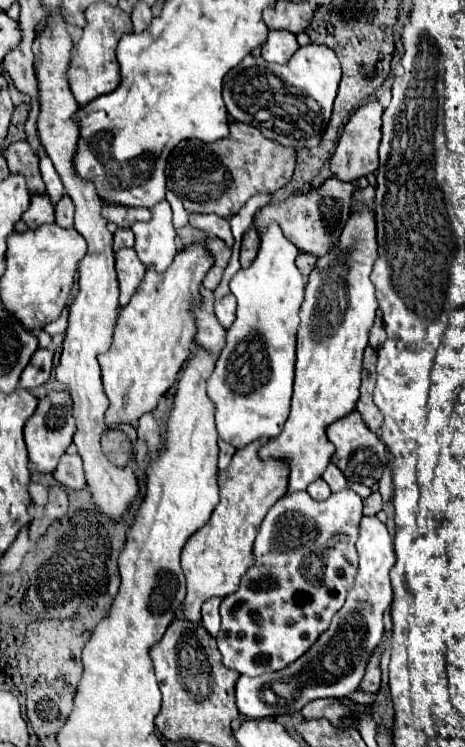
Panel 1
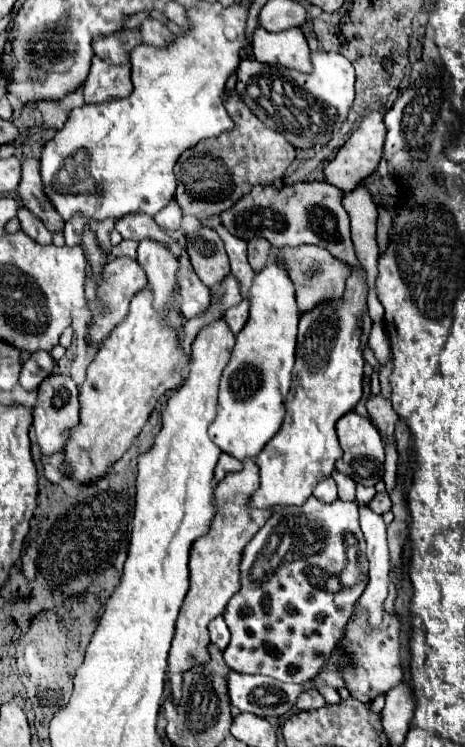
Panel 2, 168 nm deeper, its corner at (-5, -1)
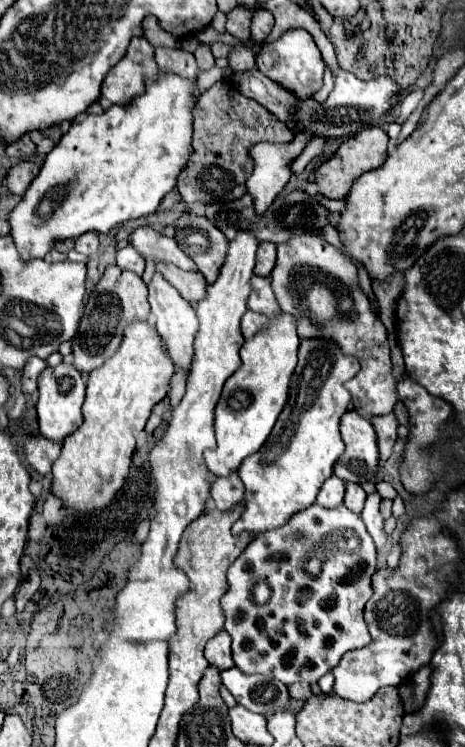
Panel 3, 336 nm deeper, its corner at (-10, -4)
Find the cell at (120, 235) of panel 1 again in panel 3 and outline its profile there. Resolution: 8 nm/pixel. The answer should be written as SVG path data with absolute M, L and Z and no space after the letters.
M130 245L118 251L116 265L122 267L122 269L128 269L128 271L134 271L138 277L142 277L142 273L144 273L144 259L142 259L142 255L138 255L138 251L134 251L134 247L130 247Z

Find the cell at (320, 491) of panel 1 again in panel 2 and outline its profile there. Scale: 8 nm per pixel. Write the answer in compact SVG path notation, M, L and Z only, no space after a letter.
M327 478L327 480L323 480L323 482L319 482L317 486L315 486L315 490L313 490L313 496L317 498L317 500L321 500L321 502L333 502L338 499L337 486L331 478Z

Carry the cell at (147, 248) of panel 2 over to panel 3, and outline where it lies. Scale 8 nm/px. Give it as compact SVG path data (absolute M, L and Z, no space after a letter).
M154 273L152 281L148 285L148 301L150 301L150 307L152 307L156 329L166 343L166 351L168 351L172 363L176 365L176 369L190 371L192 361L194 361L192 343L194 343L194 335L198 331L198 319L196 319L192 305L186 299L182 299L182 295L170 283L166 283L166 279L160 273Z

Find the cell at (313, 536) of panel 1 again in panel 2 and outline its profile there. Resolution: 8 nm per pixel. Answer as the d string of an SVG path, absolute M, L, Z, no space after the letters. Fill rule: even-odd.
M309 496L301 506L277 506L267 524L253 536L253 540L243 550L241 560L241 590L229 600L225 608L225 622L231 630L229 646L223 656L231 670L241 674L265 674L283 682L307 682L311 680L331 656L335 644L341 640L347 620L353 614L353 606L359 600L361 592L367 586L367 558L365 558L365 540L359 528L359 504L335 500L331 504L319 502L315 496ZM353 534L357 540L357 570L361 572L357 584L343 586L339 590L329 590L327 582L331 576L341 576L347 568L347 542L345 536ZM257 558L267 558L271 572L255 580L251 568Z

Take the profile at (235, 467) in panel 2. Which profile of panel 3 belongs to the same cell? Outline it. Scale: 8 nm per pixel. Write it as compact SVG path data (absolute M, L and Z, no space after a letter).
M232 473L228 477L216 477L210 489L210 497L216 509L230 511L244 501L244 485L238 477L238 473Z

